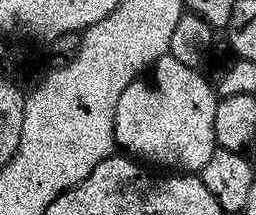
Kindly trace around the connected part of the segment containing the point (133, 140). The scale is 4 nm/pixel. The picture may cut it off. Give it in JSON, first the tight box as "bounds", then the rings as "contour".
{"bounds":[114,56,218,175],"contour":[[[170,56],[159,57],[150,66],[146,75],[141,75],[122,91],[118,107],[114,111],[114,135],[116,144],[125,154],[139,159],[152,167],[163,167],[168,171],[179,171],[189,175],[199,174],[210,163],[210,155],[218,147],[214,139],[214,111],[216,110],[216,90],[209,78],[199,68],[178,63]]]}

